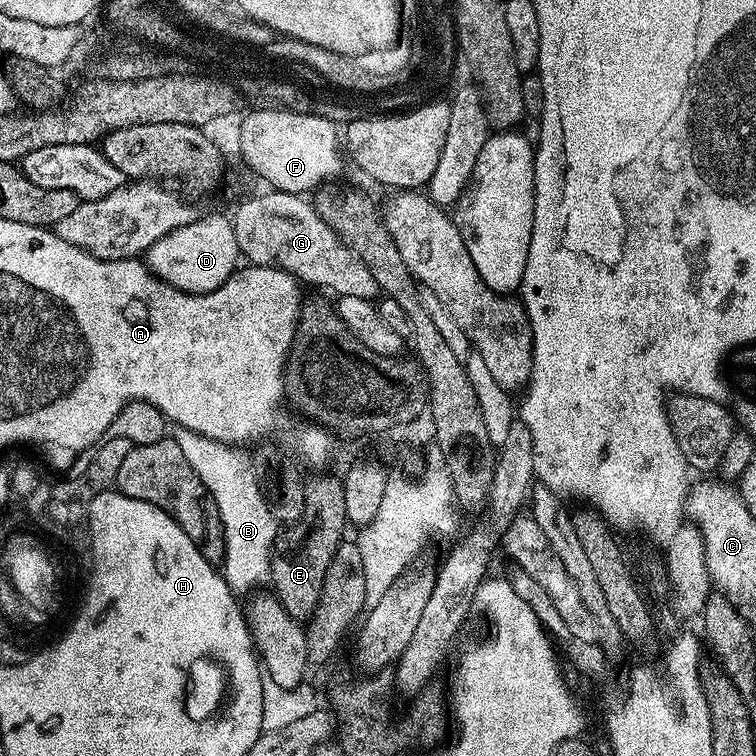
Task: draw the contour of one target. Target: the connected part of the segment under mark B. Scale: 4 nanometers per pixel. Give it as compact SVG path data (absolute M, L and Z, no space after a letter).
M176 428L174 439L182 454L186 454L186 462L190 462L194 474L198 474L206 486L210 498L214 498L214 506L218 506L218 518L222 522L224 535L223 578L237 597L247 597L255 584L269 583L278 539L278 521L272 514L272 505L264 496L264 489L260 487L253 457L247 456L241 447L219 444L185 428Z

